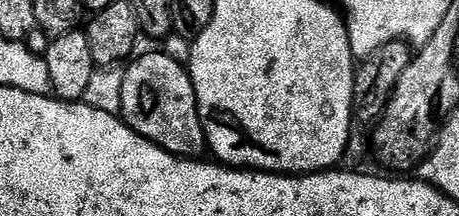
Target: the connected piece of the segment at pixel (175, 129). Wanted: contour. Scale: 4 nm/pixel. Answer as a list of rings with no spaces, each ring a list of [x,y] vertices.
[[[164,51],[139,57],[128,66],[130,69],[124,70],[120,116],[143,139],[163,147],[163,151],[182,159],[200,158],[206,152],[207,142],[188,68]]]

